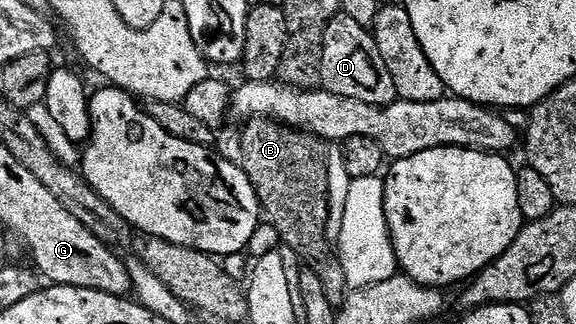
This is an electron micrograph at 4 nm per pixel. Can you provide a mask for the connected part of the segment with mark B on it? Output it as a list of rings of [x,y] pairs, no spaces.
[[[250,118],[244,123],[245,131],[241,134],[241,158],[239,157],[239,165],[244,170],[246,176],[251,180],[251,184],[255,188],[258,200],[261,201],[261,209],[264,217],[267,219],[268,225],[274,226],[279,232],[282,243],[287,247],[290,246],[299,257],[305,261],[304,265],[311,271],[315,272],[315,276],[319,276],[319,281],[323,283],[323,292],[327,292],[327,300],[331,300],[334,308],[339,308],[345,302],[347,293],[347,276],[343,276],[343,264],[335,253],[334,243],[331,241],[331,230],[329,234],[329,205],[331,199],[328,196],[328,150],[325,139],[316,138],[310,134],[308,130],[294,130],[291,126],[284,126],[282,122],[273,122],[270,118]]]

